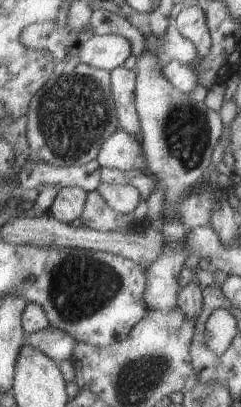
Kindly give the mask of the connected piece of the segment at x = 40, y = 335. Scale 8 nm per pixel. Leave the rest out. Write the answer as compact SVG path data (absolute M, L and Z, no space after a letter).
M48 326L46 329L27 334L26 344L40 348L53 360L71 360L77 341L69 333Z

